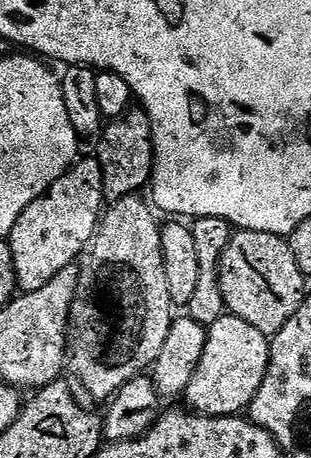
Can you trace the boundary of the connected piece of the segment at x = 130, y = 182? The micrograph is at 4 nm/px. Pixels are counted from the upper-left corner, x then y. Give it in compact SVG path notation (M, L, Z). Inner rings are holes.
M128 111L126 114L112 119L102 129L101 139L98 141L99 153L97 159L103 175L103 195L108 201L114 202L142 193L143 187L150 185L155 171L155 146L151 122L146 111Z

